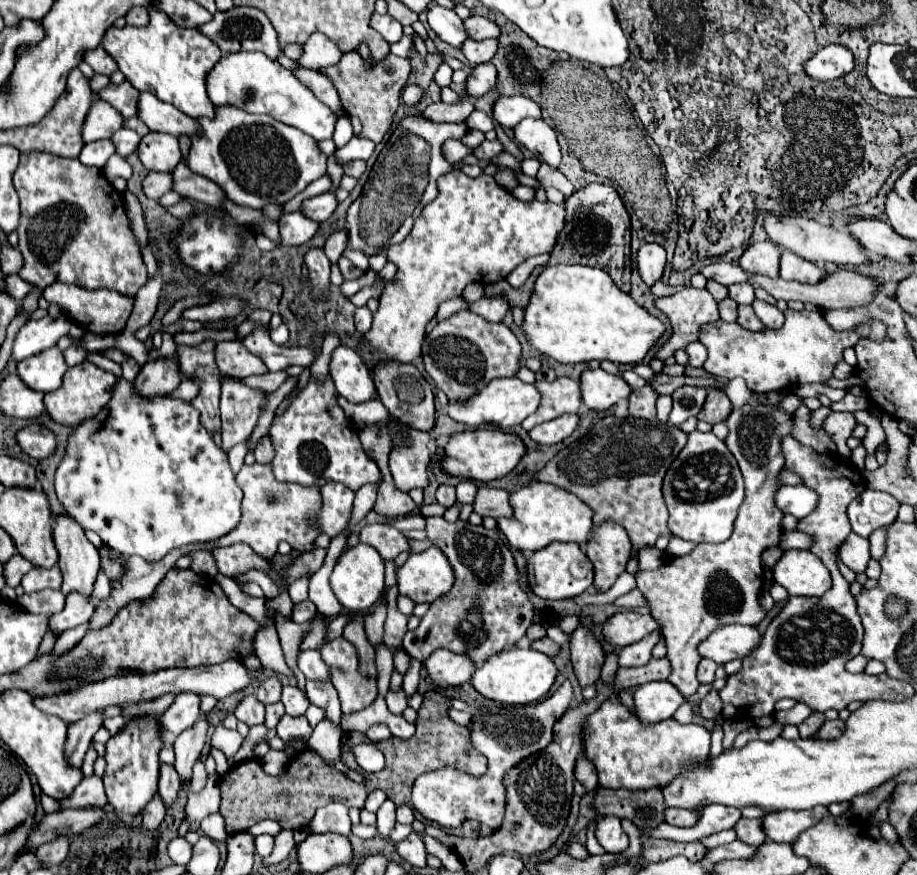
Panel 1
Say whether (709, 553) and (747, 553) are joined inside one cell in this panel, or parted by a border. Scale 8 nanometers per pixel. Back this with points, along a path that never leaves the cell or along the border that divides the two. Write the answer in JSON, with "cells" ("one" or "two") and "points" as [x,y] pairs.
{"cells":"one","points":[[720,559]]}

